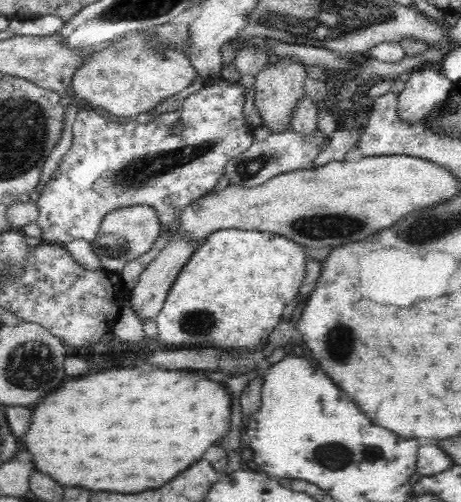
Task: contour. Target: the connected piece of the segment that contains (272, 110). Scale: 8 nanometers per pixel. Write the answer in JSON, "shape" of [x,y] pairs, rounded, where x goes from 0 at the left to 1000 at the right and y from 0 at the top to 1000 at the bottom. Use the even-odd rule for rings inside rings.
{"shape":[[[607,118],[594,127],[581,125],[570,141],[553,149],[551,213],[564,225],[566,251],[584,253],[586,269],[605,269],[614,261],[627,261],[636,225],[649,209],[649,197],[662,189],[657,161],[668,153],[666,133],[638,118]]]}

